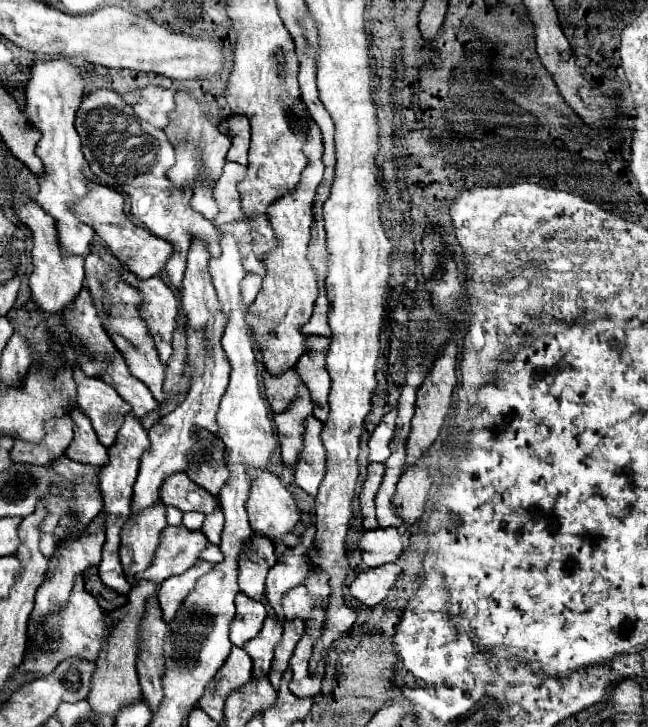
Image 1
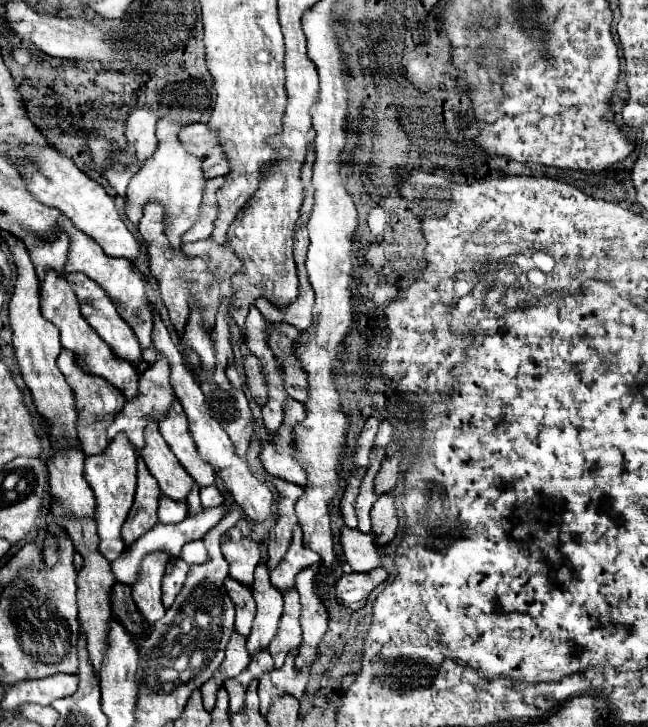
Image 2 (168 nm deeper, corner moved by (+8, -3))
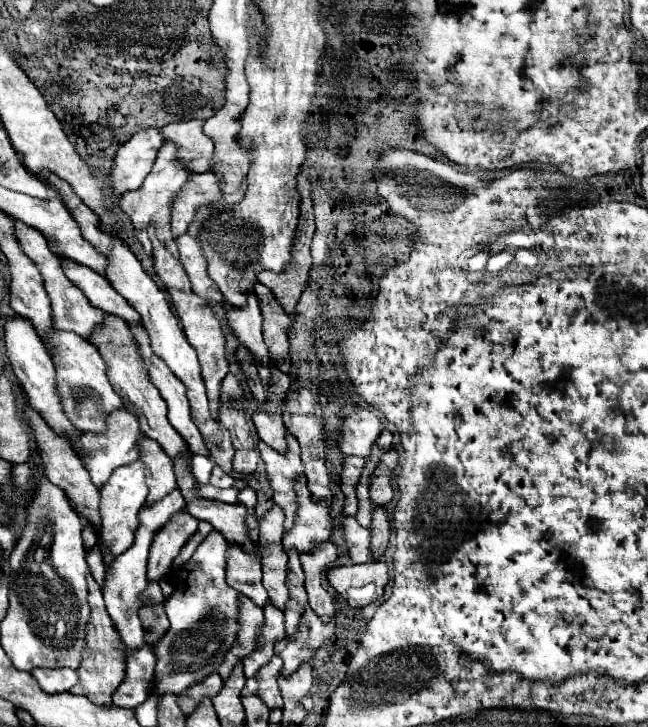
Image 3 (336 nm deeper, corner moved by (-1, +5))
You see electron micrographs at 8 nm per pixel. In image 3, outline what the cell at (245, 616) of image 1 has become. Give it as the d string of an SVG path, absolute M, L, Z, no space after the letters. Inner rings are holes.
M228 545L226 581L240 595L250 597L256 605L260 605L260 607L266 605L268 593L262 585L260 557L248 557L248 553L244 553L244 549L236 549L236 545Z

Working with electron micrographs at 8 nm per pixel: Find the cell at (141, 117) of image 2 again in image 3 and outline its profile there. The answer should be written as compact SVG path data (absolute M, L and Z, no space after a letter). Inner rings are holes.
M146 129L132 135L132 139L128 139L116 151L110 171L110 187L114 189L114 195L122 195L142 185L154 165L162 143L164 141L158 129Z

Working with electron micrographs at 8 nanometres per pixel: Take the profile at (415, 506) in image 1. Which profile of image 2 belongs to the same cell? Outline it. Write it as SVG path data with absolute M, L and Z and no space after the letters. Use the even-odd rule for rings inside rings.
M385 493L375 501L371 509L371 521L373 521L373 533L379 545L387 545L389 541L393 541L397 527L399 527L393 493Z

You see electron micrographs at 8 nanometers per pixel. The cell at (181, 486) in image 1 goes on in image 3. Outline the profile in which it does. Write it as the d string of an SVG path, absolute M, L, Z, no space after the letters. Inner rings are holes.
M104 315L104 317L108 317L108 325L104 325L104 329L96 329L96 333L92 333L92 337L88 337L88 341L92 345L96 345L98 353L106 361L108 379L110 379L114 391L124 401L124 407L136 409L136 417L140 417L140 425L144 429L144 435L150 439L156 439L170 457L176 457L176 453L186 451L186 441L180 437L180 433L170 425L170 421L166 417L166 413L168 413L166 403L148 379L144 361L140 359L138 345L134 343L134 337L128 329L128 323L120 321L120 317L110 317L110 315Z

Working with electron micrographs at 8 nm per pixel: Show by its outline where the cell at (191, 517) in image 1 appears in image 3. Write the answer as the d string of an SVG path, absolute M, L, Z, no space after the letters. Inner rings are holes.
M194 455L192 457L192 473L200 481L200 485L206 485L210 481L212 467L214 467L214 461L208 455Z

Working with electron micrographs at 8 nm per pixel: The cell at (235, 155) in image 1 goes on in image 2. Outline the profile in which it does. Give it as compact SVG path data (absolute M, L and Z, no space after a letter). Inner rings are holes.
M193 123L181 129L179 139L189 153L203 159L207 179L229 173L229 157L223 151L223 145L219 145L217 131L211 131L205 123Z

